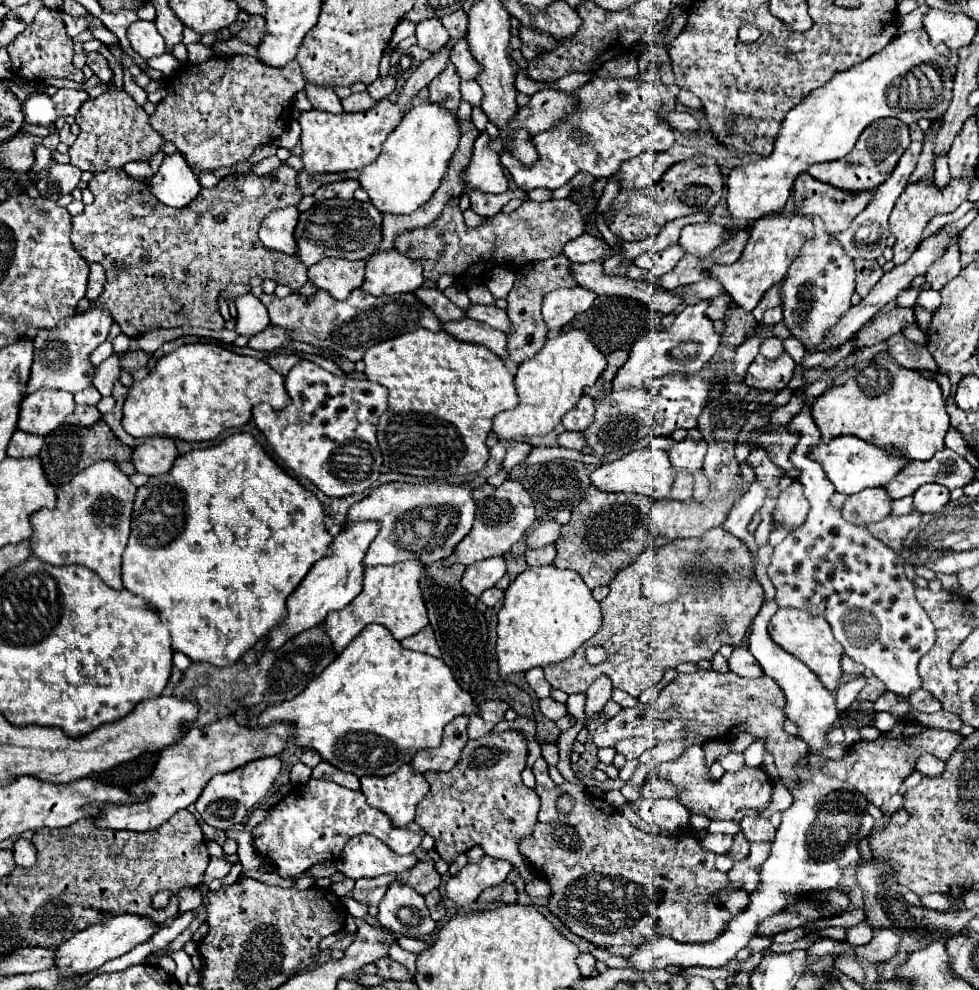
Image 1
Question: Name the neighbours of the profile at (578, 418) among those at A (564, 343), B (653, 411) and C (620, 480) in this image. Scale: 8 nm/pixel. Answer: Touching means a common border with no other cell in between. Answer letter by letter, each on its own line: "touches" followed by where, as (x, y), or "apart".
A: touches (569, 409)
B: touches (593, 415)
C: apart

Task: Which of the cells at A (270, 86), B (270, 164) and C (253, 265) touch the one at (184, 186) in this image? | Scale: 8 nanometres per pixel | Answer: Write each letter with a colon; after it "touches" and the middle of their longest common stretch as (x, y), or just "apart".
A: touches (186, 161)
B: apart
C: touches (169, 205)

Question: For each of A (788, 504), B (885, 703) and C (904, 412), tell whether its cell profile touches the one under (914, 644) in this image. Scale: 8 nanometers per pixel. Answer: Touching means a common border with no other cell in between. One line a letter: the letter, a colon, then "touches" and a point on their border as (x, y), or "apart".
A: touches (808, 503)
B: touches (893, 692)
C: touches (815, 420)

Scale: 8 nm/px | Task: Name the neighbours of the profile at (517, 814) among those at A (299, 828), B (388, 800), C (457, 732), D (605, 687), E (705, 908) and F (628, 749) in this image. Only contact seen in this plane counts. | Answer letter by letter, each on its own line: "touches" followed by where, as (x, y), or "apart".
A: touches (420, 827)
B: touches (423, 797)
C: touches (453, 767)
D: apart
E: touches (528, 834)
F: apart

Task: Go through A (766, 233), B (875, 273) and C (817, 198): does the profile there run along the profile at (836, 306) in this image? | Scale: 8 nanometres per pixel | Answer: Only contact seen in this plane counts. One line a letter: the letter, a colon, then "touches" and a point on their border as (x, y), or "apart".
A: touches (800, 250)
B: touches (856, 274)
C: touches (823, 224)

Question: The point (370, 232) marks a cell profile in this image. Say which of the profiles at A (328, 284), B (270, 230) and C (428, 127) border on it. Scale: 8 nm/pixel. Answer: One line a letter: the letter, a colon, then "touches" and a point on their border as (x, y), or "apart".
A: touches (337, 257)
B: touches (293, 235)
C: touches (376, 207)

